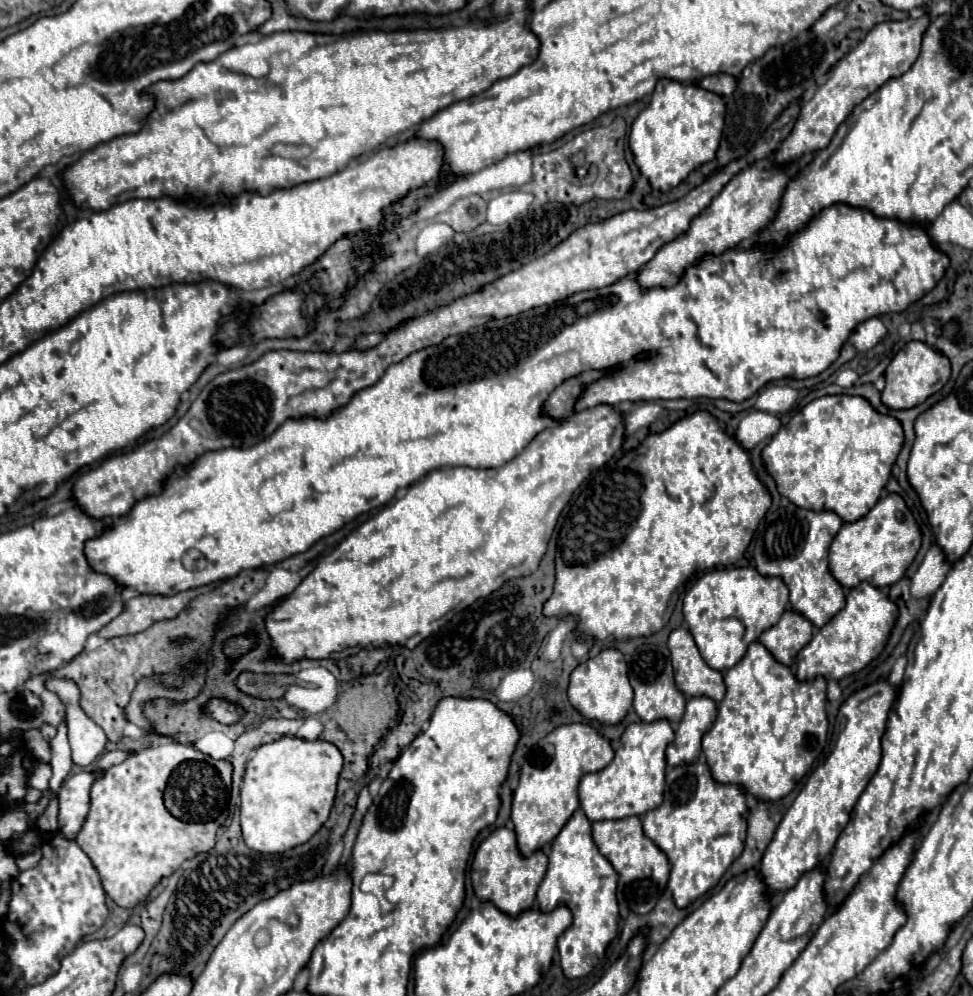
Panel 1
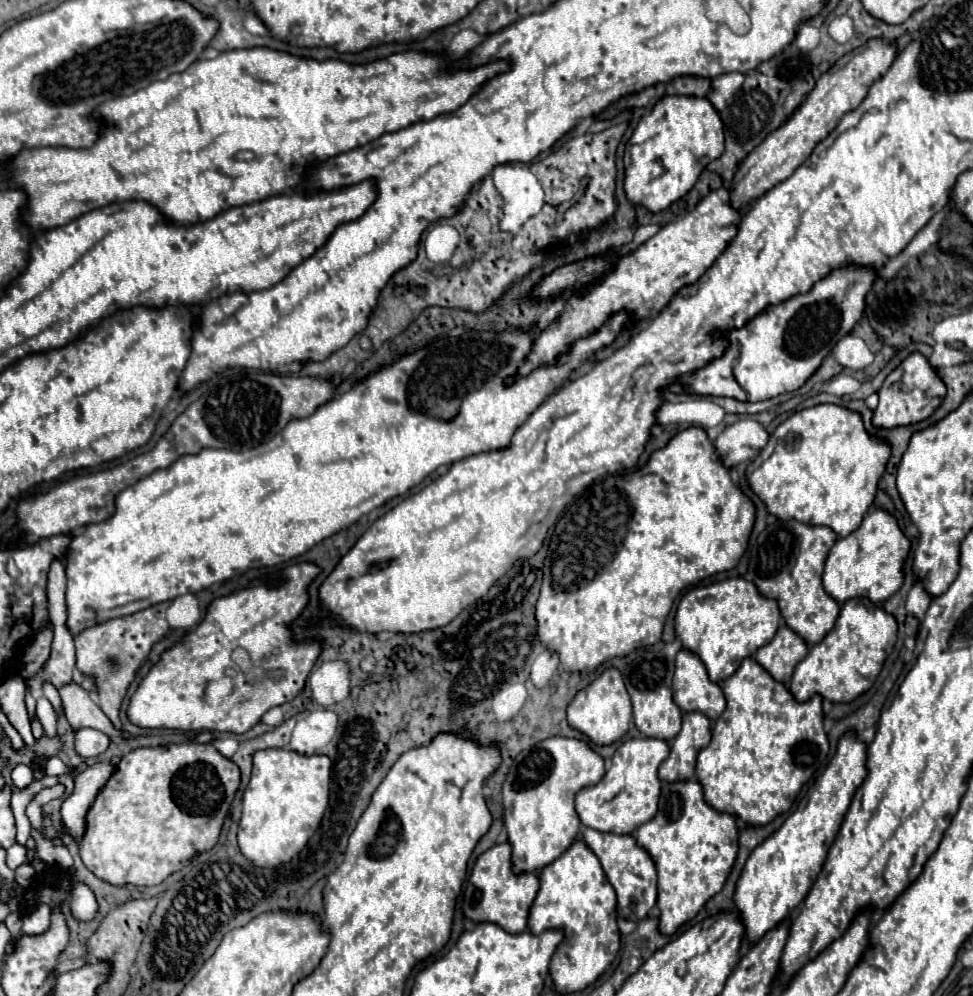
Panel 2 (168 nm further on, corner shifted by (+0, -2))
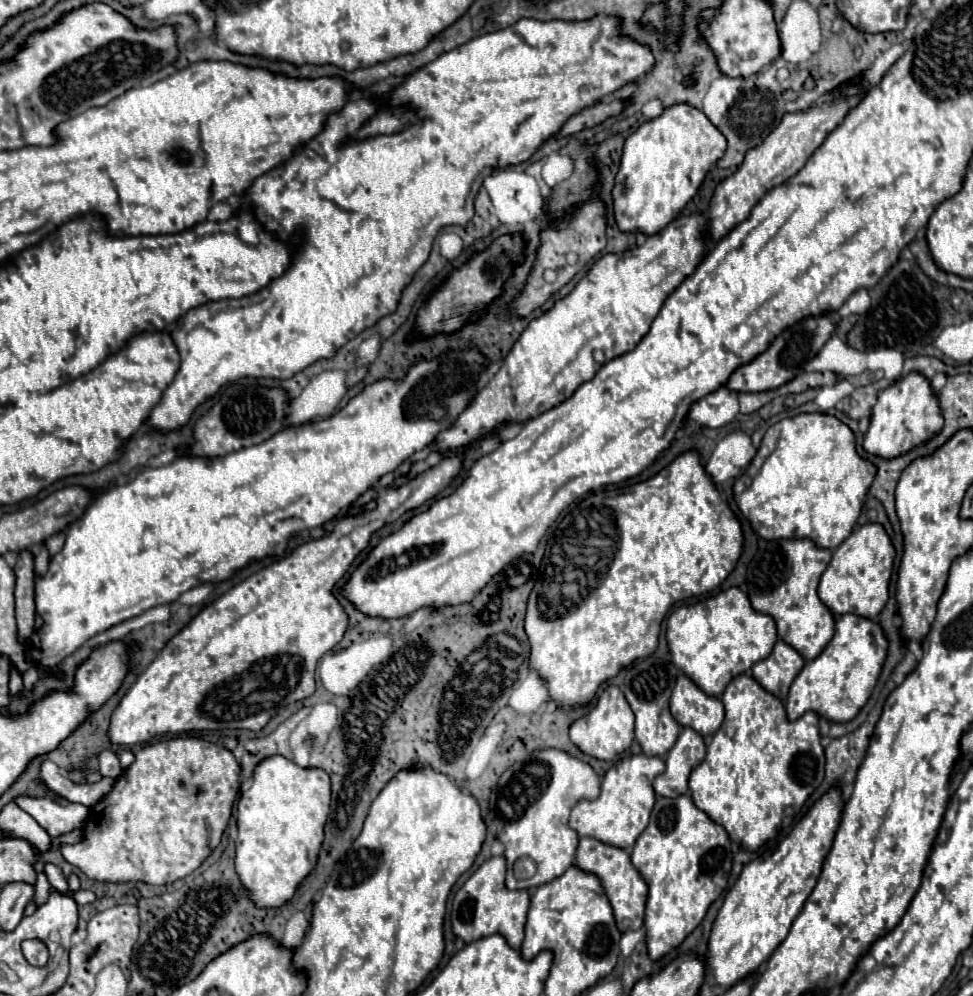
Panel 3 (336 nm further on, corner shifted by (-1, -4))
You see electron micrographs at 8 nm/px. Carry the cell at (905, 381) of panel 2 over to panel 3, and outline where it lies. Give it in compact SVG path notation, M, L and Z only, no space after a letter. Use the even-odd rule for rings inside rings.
M911 372L879 394L877 404L871 412L871 424L863 440L863 450L881 458L897 458L933 438L933 434L941 430L941 422L943 416L939 400L931 390L929 380L917 372Z

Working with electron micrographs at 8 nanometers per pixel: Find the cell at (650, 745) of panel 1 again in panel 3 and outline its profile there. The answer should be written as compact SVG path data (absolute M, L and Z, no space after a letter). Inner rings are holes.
M627 756L619 760L609 772L603 776L601 782L601 794L595 800L581 800L573 810L569 818L569 826L579 834L587 838L595 838L603 844L629 850L639 834L649 824L649 814L655 804L655 792L653 792L653 780L665 770L665 764L657 756Z

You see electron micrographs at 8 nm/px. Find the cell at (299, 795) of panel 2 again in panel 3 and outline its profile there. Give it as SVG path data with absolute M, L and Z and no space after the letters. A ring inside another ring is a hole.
M273 756L263 760L255 774L253 784L249 790L243 792L239 806L237 806L237 856L235 856L235 870L241 878L245 890L249 890L249 898L257 902L261 908L279 908L295 894L301 880L315 868L317 854L321 850L321 842L325 838L323 826L329 816L331 804L331 784L329 776L319 768L301 768L295 762Z

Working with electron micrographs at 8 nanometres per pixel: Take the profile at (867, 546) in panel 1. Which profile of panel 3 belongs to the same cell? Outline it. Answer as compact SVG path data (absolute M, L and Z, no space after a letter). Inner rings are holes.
M881 524L857 526L849 538L835 548L833 558L819 582L819 598L833 616L857 614L861 618L875 618L889 598L889 578L893 572L895 548Z

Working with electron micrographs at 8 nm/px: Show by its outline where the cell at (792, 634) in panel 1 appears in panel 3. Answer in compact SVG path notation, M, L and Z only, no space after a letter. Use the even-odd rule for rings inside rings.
M779 640L769 658L759 660L751 668L751 676L775 698L785 702L793 678L801 672L805 660L783 640Z

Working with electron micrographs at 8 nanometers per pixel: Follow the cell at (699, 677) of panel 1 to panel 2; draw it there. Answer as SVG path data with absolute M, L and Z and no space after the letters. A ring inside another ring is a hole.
M684 648L676 656L672 692L674 702L684 712L704 712L708 718L718 718L726 708L722 688L708 678L702 660Z

